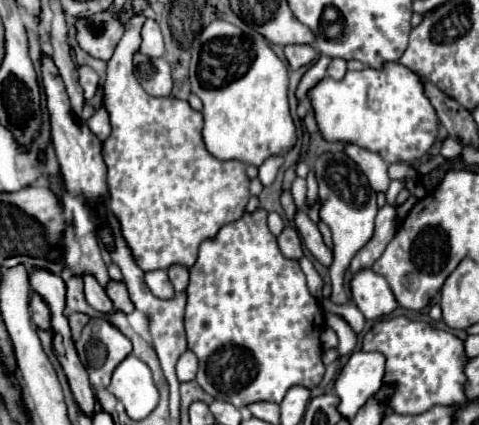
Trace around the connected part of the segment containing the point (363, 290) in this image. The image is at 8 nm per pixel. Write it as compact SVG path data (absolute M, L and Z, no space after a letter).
M364 268L364 270L358 270L358 272L352 274L350 292L352 292L352 302L362 310L362 314L364 314L368 320L382 318L382 316L390 314L390 312L396 308L396 298L392 298L392 290L390 290L386 278L384 278L382 274L372 272L370 268Z

